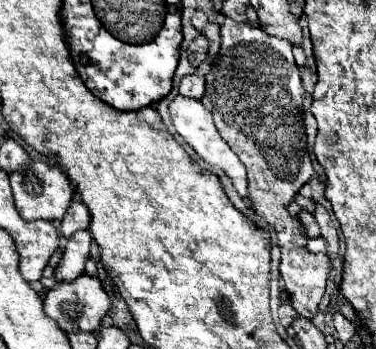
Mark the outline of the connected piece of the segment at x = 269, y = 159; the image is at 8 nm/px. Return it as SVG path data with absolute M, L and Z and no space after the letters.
M222 17L222 45L206 75L206 91L200 99L214 117L220 137L232 147L248 169L248 195L252 207L276 231L280 247L280 275L286 283L292 307L306 319L318 311L324 295L330 261L326 253L312 255L306 251L306 237L298 217L290 217L288 205L304 183L314 175L312 161L306 153L306 129L302 117L304 87L292 57L292 45L264 33L260 25L236 23Z

